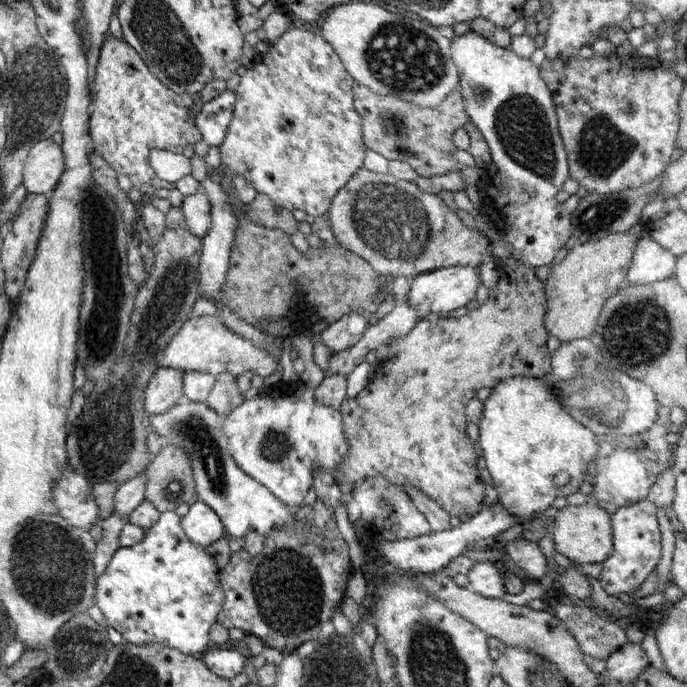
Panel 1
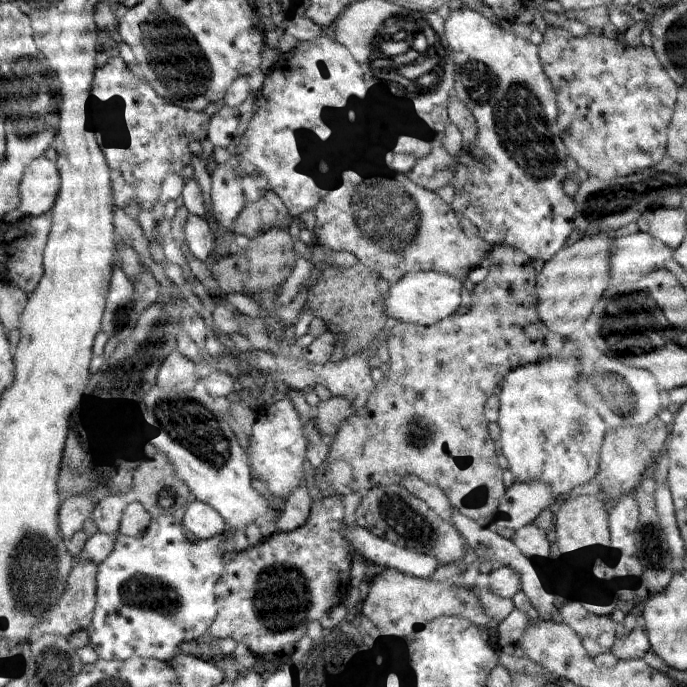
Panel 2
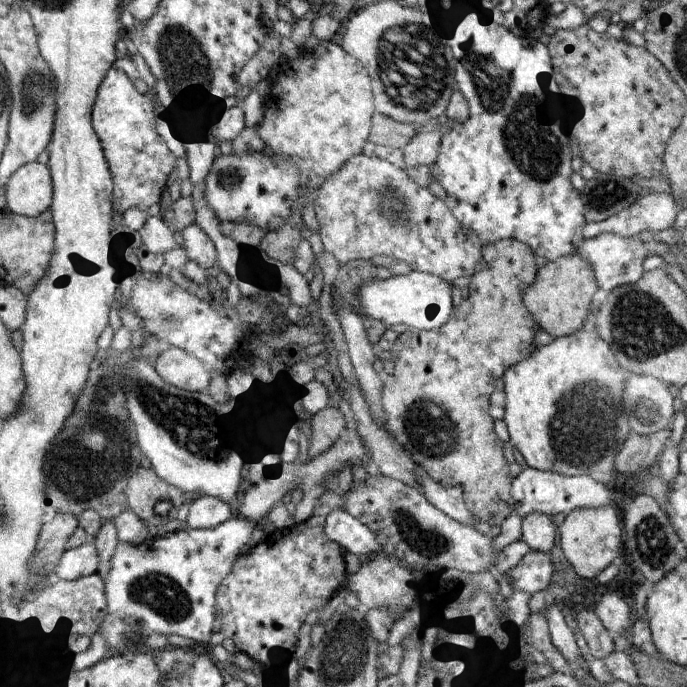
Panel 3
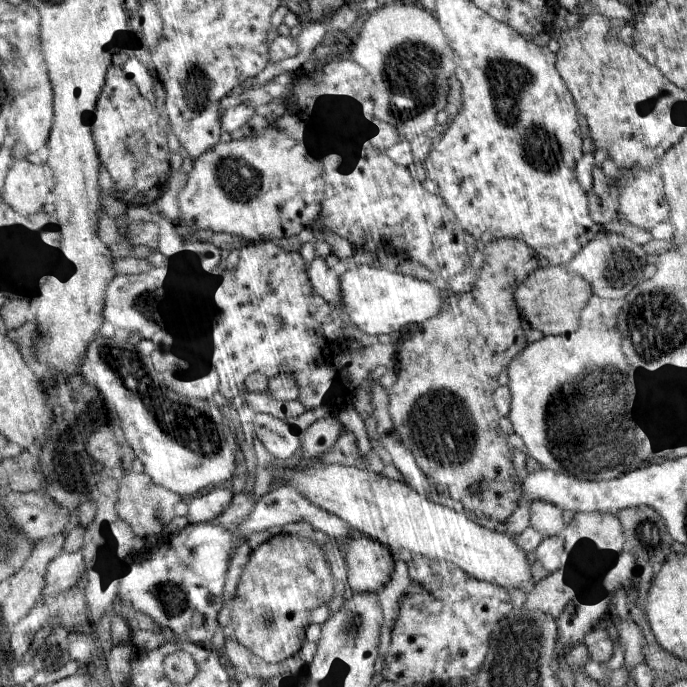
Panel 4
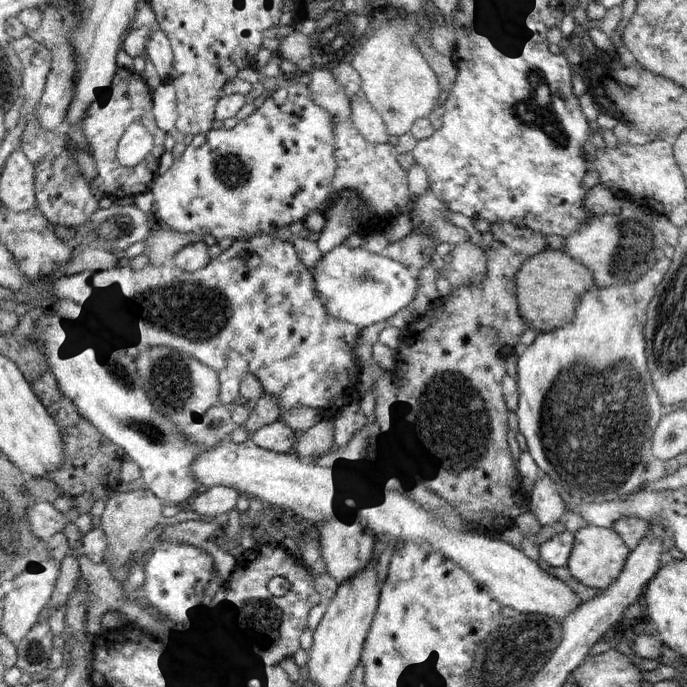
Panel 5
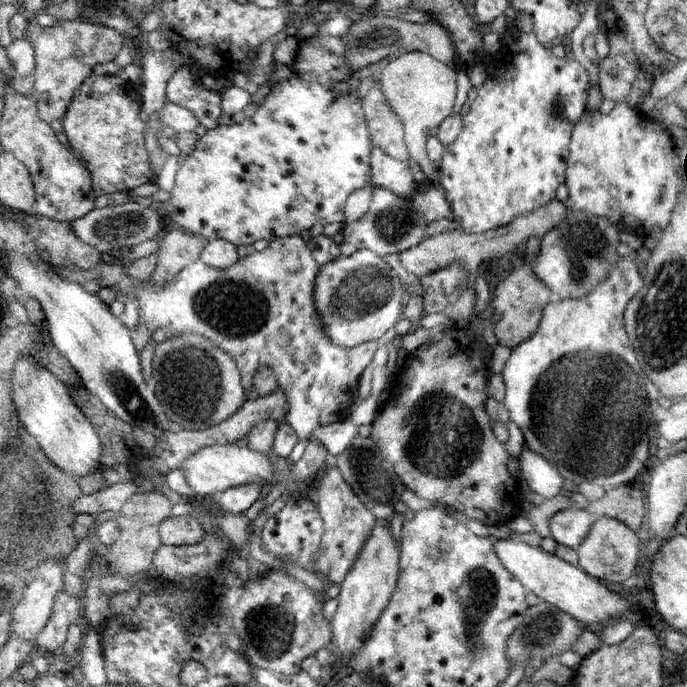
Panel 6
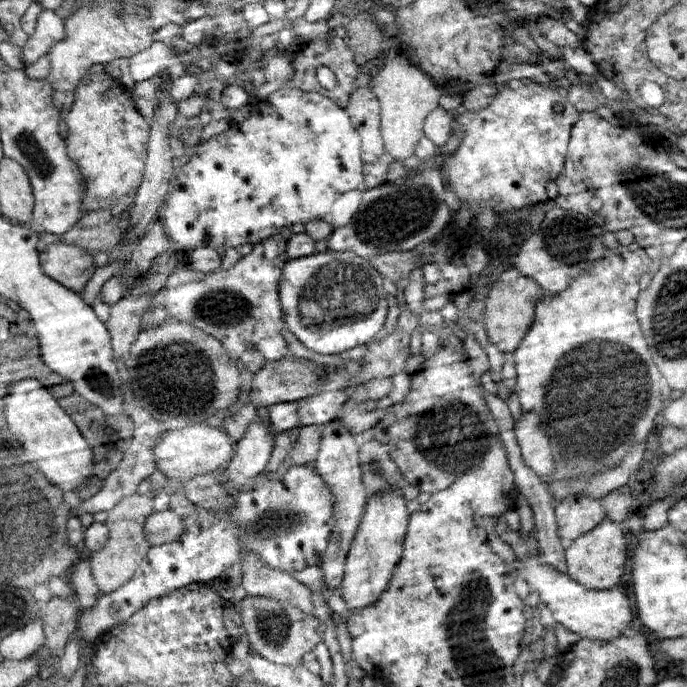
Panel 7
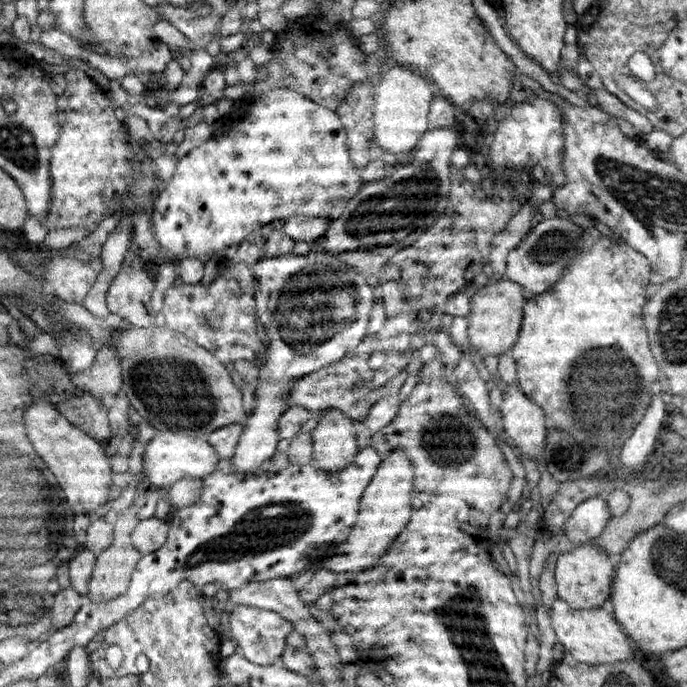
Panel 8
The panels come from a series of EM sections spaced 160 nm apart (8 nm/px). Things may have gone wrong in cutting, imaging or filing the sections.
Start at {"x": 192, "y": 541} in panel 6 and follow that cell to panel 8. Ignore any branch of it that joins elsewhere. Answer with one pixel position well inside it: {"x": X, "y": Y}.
{"x": 148, "y": 536}

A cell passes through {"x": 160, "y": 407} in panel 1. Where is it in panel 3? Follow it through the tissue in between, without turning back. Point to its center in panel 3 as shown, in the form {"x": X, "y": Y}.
{"x": 178, "y": 368}

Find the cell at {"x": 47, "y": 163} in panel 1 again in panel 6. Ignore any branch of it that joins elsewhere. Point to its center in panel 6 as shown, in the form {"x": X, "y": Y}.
{"x": 13, "y": 179}

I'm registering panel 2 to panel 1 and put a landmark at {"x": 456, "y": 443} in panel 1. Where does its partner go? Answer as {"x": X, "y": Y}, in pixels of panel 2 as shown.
{"x": 473, "y": 445}

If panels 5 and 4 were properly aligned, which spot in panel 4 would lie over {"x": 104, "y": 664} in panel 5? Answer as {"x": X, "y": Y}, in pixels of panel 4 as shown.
{"x": 122, "y": 665}

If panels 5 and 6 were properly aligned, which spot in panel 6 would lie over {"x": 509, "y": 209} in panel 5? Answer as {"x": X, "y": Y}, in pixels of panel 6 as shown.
{"x": 507, "y": 224}

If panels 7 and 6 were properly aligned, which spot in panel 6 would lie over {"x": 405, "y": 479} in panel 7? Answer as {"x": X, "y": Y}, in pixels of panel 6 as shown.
{"x": 397, "y": 482}

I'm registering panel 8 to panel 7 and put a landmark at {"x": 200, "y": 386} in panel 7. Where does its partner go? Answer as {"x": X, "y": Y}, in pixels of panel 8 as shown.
{"x": 197, "y": 399}

